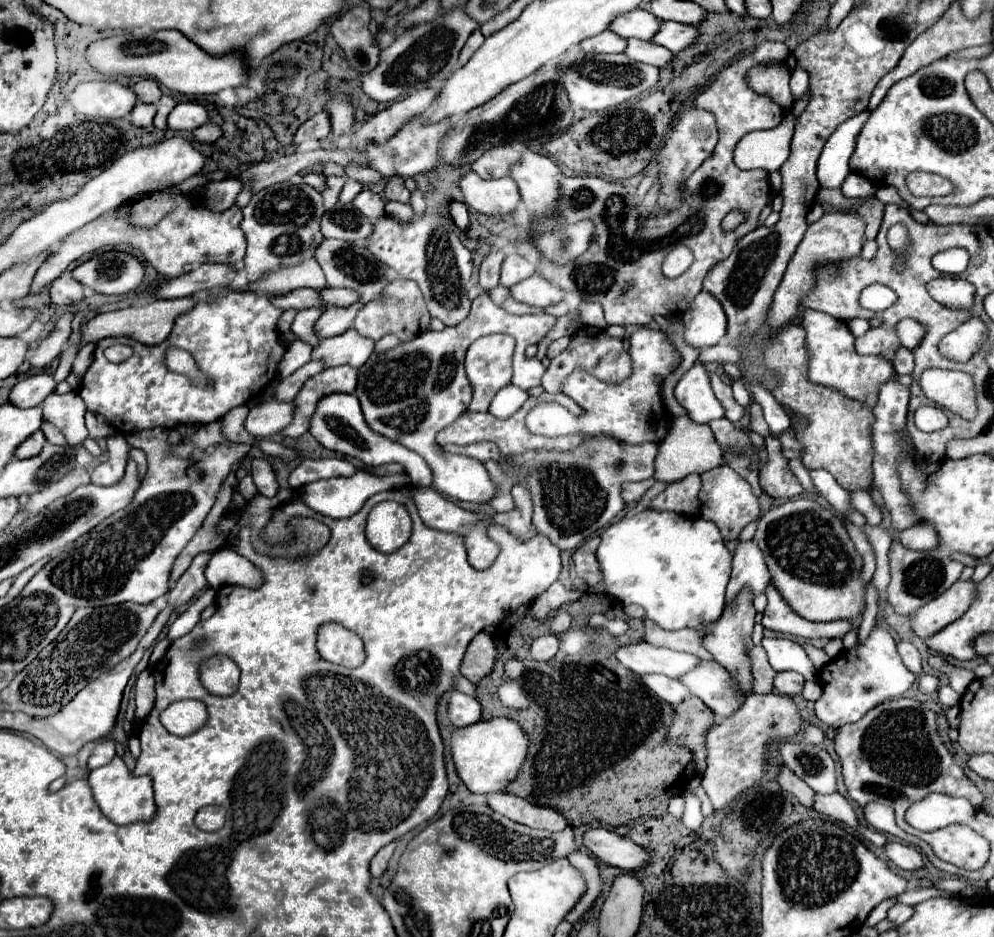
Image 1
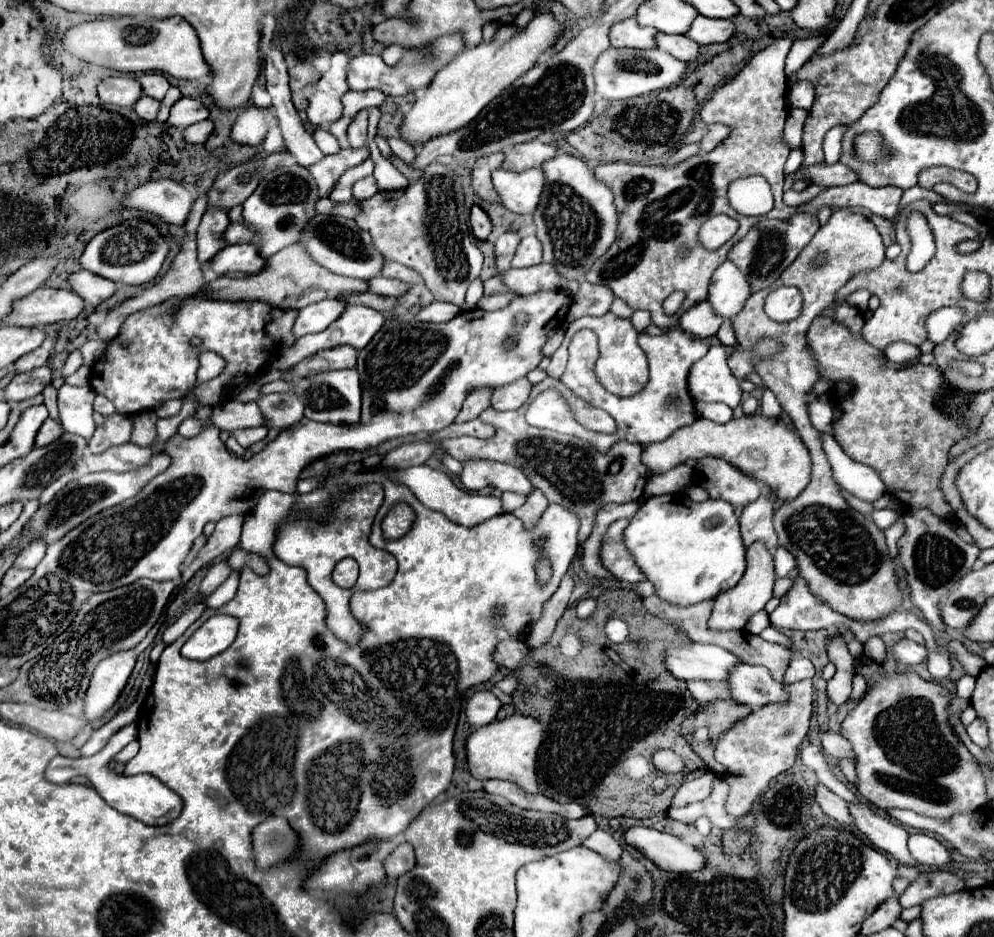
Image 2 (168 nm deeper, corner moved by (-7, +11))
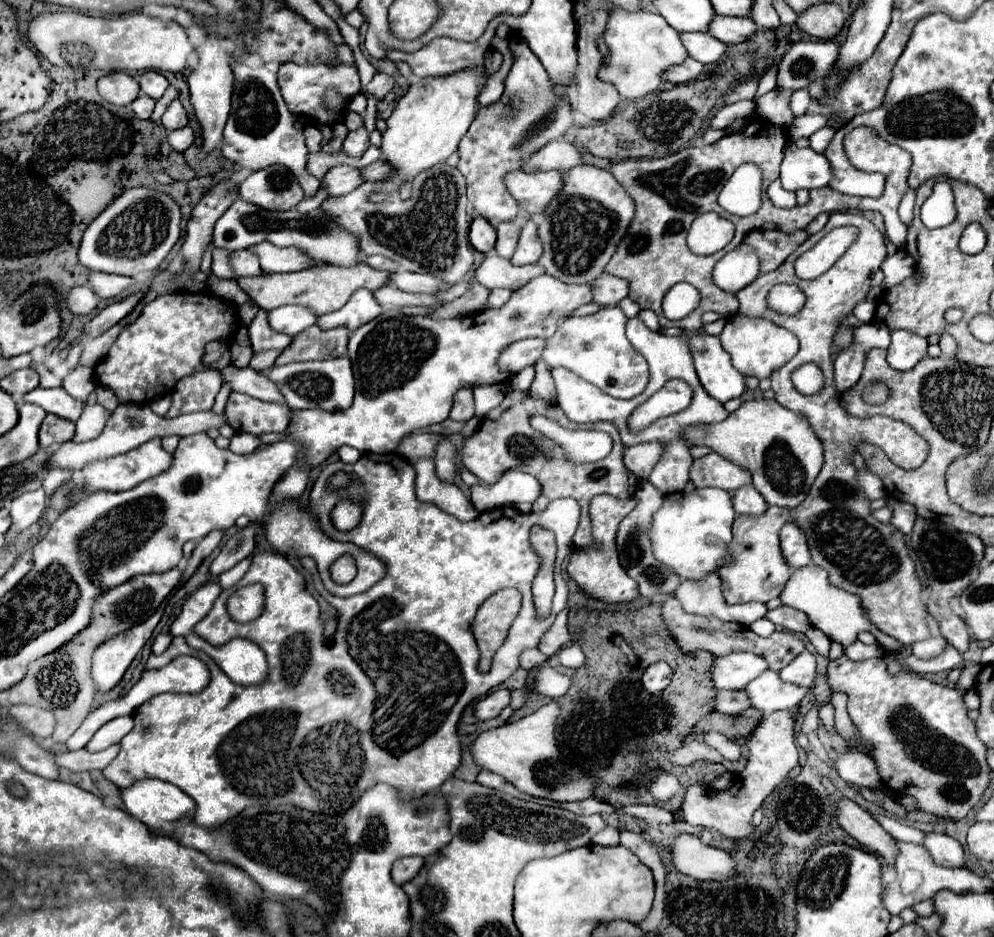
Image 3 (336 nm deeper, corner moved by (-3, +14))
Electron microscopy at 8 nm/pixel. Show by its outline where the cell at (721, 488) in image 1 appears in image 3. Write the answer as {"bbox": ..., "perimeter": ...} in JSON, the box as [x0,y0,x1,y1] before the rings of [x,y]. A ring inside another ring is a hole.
{"bbox":[691,453,751,493],"perimeter":[[[709,453],[693,461],[691,481],[695,483],[697,489],[717,487],[717,489],[725,489],[731,493],[745,485],[751,485],[751,473],[719,457],[717,453]]]}

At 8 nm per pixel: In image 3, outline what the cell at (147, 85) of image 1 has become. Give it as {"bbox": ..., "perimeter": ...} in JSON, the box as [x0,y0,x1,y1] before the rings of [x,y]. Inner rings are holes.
{"bbox":[139,71,169,99],"perimeter":[[[145,71],[143,75],[139,75],[139,83],[141,83],[141,93],[149,95],[151,99],[159,99],[169,87],[169,81],[157,71]]]}

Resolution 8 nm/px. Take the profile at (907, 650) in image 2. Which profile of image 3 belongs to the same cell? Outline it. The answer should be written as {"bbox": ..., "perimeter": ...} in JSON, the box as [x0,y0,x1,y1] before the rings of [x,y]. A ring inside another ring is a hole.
{"bbox":[911,637,947,659],"perimeter":[[[929,637],[929,639],[925,639],[925,641],[913,643],[913,645],[911,645],[911,651],[913,651],[913,655],[919,657],[919,659],[931,659],[931,657],[935,657],[935,655],[939,655],[939,653],[943,651],[945,643],[947,643],[947,641],[945,641],[943,637]]]}

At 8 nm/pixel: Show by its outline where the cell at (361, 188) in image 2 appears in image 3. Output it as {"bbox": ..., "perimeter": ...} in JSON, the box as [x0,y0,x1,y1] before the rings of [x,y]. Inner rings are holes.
{"bbox":[321,165,363,197],"perimeter":[[[337,165],[321,179],[321,183],[329,189],[329,195],[339,197],[343,193],[351,193],[363,181],[361,181],[361,171],[359,169],[349,167],[349,165]]]}

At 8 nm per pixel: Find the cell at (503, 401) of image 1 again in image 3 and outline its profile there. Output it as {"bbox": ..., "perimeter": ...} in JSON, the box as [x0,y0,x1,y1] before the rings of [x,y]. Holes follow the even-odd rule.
{"bbox":[473,383,513,417],"perimeter":[[[497,383],[497,385],[477,385],[473,389],[475,395],[475,415],[483,417],[487,411],[499,407],[503,399],[513,391],[509,383]]]}

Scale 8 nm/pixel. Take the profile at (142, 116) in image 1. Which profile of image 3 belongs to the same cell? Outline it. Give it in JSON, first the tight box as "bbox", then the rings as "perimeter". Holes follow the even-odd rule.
{"bbox":[131,93,155,119],"perimeter":[[[143,93],[131,103],[131,109],[135,111],[135,115],[137,117],[143,117],[143,119],[149,119],[151,117],[153,107],[155,107],[155,101],[151,97],[145,97]]]}

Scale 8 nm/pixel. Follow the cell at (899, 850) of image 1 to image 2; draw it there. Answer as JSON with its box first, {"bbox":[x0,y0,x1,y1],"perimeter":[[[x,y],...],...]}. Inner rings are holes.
{"bbox":[909,832,953,868],"perimeter":[[[921,832],[909,838],[909,852],[923,866],[943,868],[953,860],[951,850],[947,846],[943,846],[937,838],[929,834],[921,834]]]}

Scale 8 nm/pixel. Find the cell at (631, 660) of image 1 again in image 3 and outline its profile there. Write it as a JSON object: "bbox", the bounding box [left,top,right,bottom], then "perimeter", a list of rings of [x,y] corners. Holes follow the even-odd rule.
{"bbox":[711,651,767,689],"perimeter":[[[737,651],[713,657],[711,677],[717,689],[745,689],[745,685],[765,669],[767,663],[761,657]]]}

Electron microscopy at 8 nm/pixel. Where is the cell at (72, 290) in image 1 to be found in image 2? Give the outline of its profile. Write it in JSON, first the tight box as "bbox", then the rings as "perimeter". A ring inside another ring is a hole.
{"bbox":[69,270,119,306],"perimeter":[[[89,270],[75,272],[73,276],[69,276],[69,282],[71,282],[71,288],[91,306],[97,306],[103,300],[111,298],[119,286],[117,282],[101,278]]]}

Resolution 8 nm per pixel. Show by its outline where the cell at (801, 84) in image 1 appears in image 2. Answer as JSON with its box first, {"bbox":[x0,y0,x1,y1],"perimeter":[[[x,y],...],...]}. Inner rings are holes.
{"bbox":[787,82,815,110],"perimeter":[[[797,82],[791,86],[787,100],[789,100],[791,108],[809,110],[813,106],[813,100],[815,100],[815,88],[809,82]]]}

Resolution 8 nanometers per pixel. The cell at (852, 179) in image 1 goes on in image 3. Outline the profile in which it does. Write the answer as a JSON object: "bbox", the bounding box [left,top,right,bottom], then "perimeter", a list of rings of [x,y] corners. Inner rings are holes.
{"bbox":[781,143,833,191],"perimeter":[[[793,143],[785,149],[781,163],[781,183],[787,191],[821,189],[833,179],[831,165],[825,155],[815,153],[811,147],[799,149]]]}

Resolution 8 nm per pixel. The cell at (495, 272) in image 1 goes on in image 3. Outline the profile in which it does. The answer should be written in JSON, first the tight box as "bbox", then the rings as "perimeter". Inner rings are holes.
{"bbox":[495,221,521,259],"perimeter":[[[505,221],[505,223],[499,223],[495,231],[497,231],[495,253],[499,253],[505,259],[511,259],[517,245],[517,233],[521,233],[521,225],[517,225],[515,221]]]}

